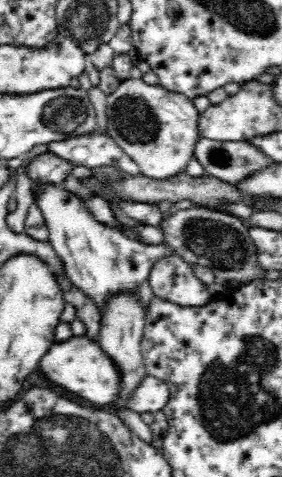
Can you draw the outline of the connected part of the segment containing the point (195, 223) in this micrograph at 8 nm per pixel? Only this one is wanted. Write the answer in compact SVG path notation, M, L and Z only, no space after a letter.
M205 206L179 209L172 215L165 214L157 225L163 234L159 244L169 248L190 264L212 268L217 282L233 279L262 279L264 270L255 262L255 244L249 235L247 224L231 213Z

